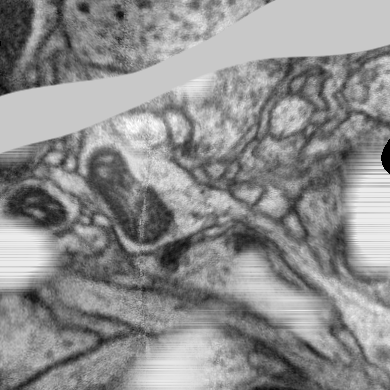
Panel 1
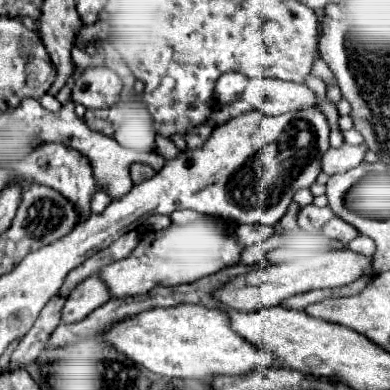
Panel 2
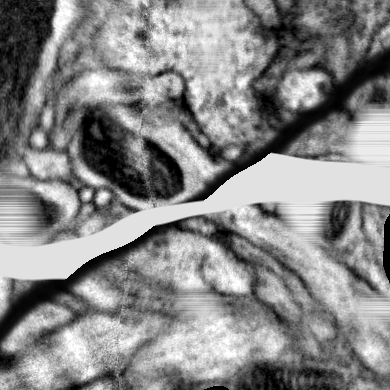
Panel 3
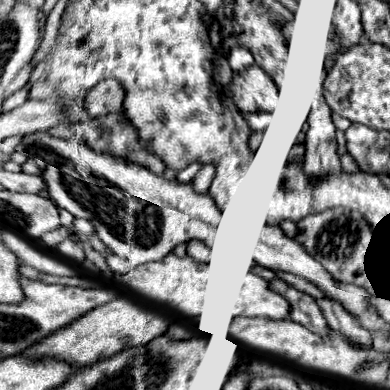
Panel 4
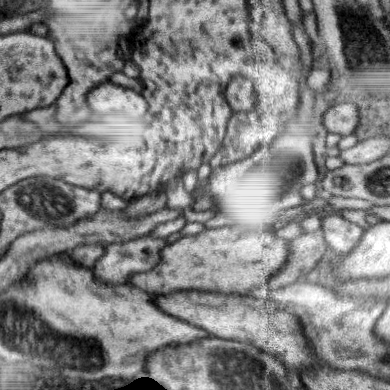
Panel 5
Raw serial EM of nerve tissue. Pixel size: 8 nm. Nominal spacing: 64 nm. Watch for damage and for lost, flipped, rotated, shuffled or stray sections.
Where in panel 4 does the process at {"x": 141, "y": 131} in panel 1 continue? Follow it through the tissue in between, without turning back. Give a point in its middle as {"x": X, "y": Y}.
{"x": 35, "y": 116}

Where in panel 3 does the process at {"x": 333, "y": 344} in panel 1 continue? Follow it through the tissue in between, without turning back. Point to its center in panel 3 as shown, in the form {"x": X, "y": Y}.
{"x": 271, "y": 290}

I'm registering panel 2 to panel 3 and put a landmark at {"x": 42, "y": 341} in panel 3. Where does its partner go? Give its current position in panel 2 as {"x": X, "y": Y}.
{"x": 340, "y": 329}

